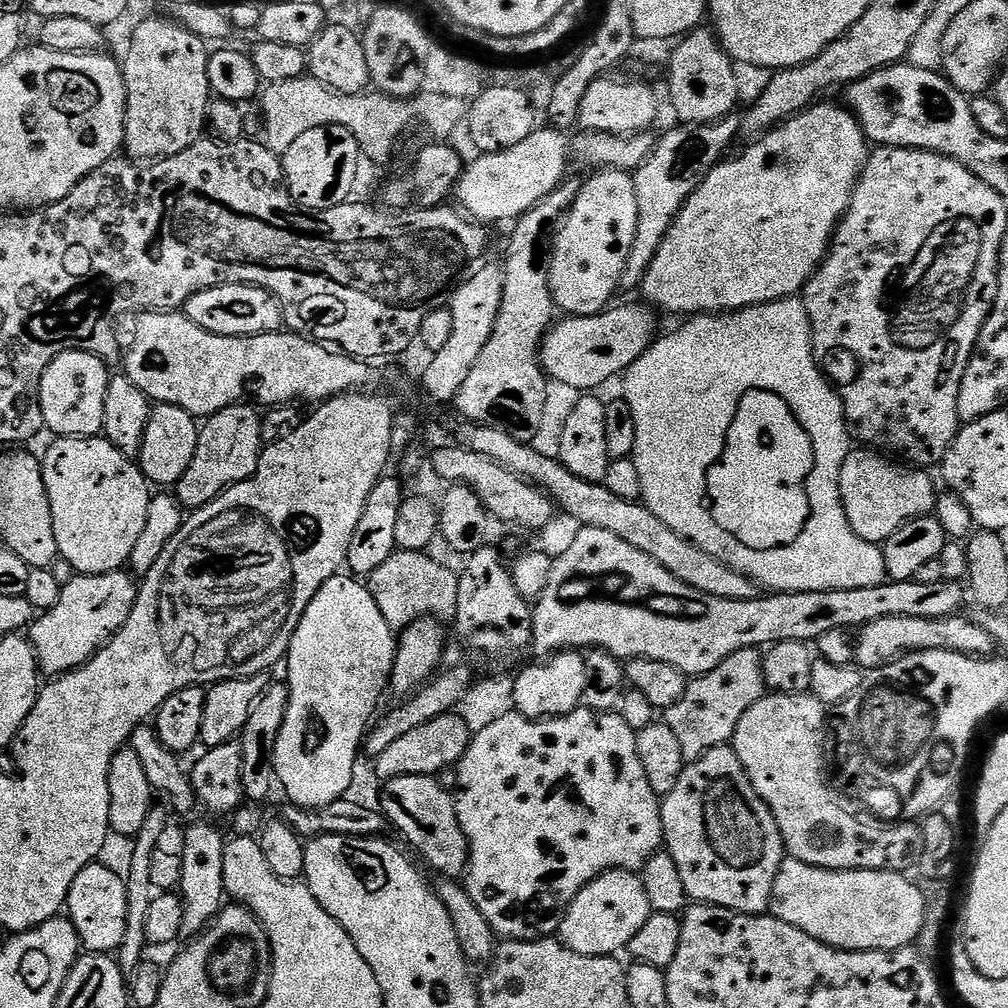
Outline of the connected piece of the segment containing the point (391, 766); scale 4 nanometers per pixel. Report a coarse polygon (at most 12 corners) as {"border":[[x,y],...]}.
{"border":[[457,714],[402,734],[374,758],[377,781],[435,777],[473,735]]}

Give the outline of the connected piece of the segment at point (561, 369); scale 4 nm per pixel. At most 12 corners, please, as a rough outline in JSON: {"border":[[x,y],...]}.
{"border":[[647,303],[568,316],[540,364],[580,394],[619,377],[658,336]]}

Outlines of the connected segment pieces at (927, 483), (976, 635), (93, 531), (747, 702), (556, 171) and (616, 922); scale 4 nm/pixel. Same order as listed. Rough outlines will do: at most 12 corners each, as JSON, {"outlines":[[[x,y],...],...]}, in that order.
{"outlines":[[[864,446],[840,479],[846,518],[883,545],[935,509],[927,471]],[[878,618],[856,636],[857,668],[910,652],[987,657],[975,619]],[[103,435],[42,452],[59,559],[121,571],[153,498]],[[738,650],[663,709],[685,761],[727,745],[766,694],[764,661]],[[541,127],[477,155],[454,189],[489,226],[515,222],[566,178],[568,140]],[[604,872],[568,905],[572,952],[616,956],[652,907],[636,872]]]}

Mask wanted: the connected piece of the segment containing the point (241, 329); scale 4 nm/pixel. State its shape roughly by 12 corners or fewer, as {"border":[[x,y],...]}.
{"border":[[222,284],[194,294],[183,313],[219,336],[282,328],[264,288]]}

